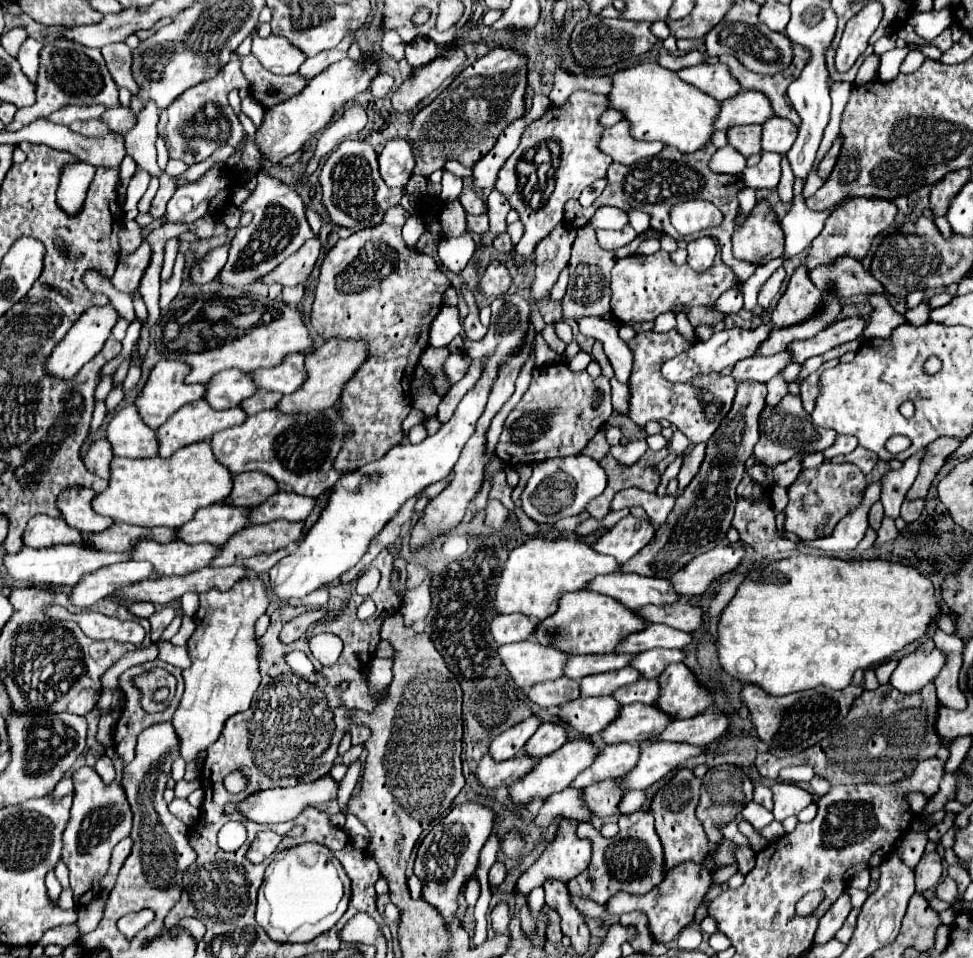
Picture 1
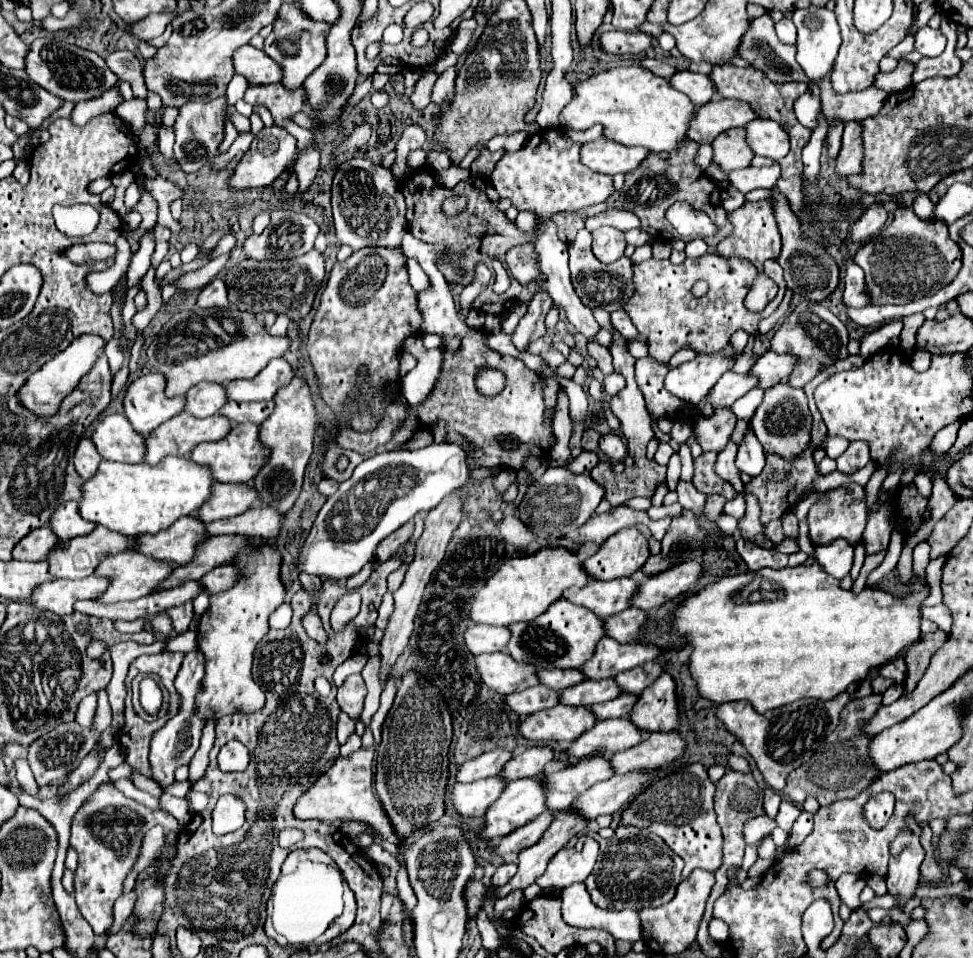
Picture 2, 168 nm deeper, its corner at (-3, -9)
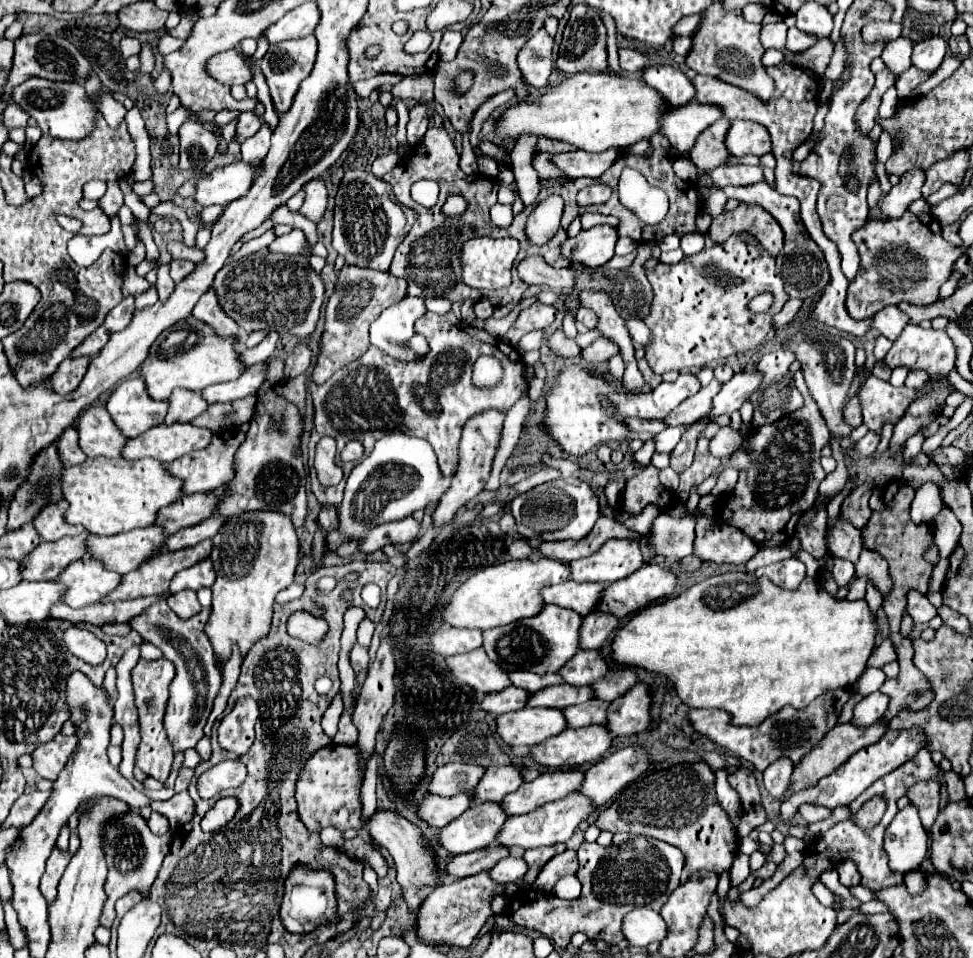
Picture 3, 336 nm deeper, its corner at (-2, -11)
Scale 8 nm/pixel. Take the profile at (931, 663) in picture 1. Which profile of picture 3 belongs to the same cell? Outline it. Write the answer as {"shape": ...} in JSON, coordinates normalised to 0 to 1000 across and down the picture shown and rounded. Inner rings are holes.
{"shape":[[[897,722],[893,727],[889,727],[879,739],[877,739],[877,749],[873,756],[877,756],[879,760],[891,760],[895,756],[899,756],[908,743],[912,741],[912,727],[905,722]]]}

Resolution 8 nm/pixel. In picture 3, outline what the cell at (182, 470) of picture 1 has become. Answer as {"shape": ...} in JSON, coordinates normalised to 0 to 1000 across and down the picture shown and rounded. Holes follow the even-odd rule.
{"shape":[[[89,478],[81,486],[63,491],[63,514],[71,530],[67,543],[83,547],[94,557],[124,557],[137,551],[151,551],[159,545],[161,532],[184,520],[184,501],[172,497],[165,482],[157,478],[128,480],[128,478]]]}

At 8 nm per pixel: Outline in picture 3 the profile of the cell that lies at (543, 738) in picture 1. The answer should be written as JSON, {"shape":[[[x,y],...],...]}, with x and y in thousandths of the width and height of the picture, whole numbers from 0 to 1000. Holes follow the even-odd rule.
{"shape":[[[505,800],[498,804],[492,818],[484,825],[484,833],[488,839],[496,837],[513,837],[519,829],[529,827],[538,816],[535,802],[531,800]]]}

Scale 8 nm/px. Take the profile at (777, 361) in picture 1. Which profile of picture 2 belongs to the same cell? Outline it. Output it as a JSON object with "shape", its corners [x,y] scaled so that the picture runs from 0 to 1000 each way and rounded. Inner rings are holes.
{"shape":[[[748,388],[740,395],[740,399],[736,399],[736,403],[730,407],[730,418],[732,424],[744,426],[744,424],[752,424],[758,415],[763,415],[765,411],[769,411],[773,405],[779,403],[779,395],[769,392],[769,390],[756,390],[756,388]]]}

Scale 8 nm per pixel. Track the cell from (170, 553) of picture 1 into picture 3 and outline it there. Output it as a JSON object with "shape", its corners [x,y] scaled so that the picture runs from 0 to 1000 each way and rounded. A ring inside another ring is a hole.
{"shape":[[[98,582],[73,587],[57,608],[67,612],[63,628],[73,635],[85,635],[89,630],[102,628],[118,610],[122,610],[122,599],[112,597]]]}

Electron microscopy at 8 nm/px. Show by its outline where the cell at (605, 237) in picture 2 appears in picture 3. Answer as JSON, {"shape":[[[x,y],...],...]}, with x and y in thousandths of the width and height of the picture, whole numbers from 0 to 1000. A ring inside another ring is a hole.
{"shape":[[[612,236],[597,240],[591,248],[583,248],[577,255],[577,267],[587,276],[595,273],[605,280],[620,278],[628,271],[634,253],[634,242],[630,236]]]}

